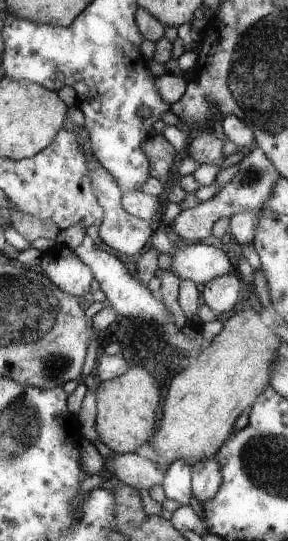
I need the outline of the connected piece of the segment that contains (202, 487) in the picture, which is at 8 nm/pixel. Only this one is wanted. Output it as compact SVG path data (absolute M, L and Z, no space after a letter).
M215 456L201 460L192 465L193 468L193 488L192 492L199 502L211 500L222 484L222 471Z

